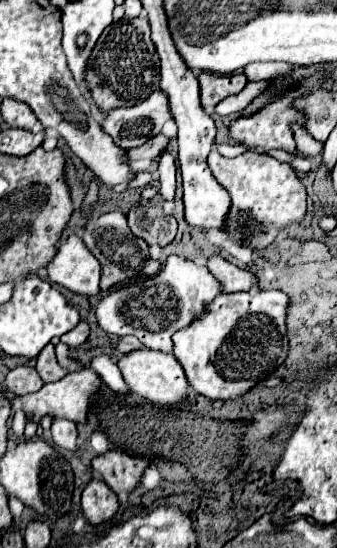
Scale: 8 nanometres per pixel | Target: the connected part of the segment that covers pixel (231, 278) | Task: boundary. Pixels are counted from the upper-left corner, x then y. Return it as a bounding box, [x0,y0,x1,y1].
[207,256,255,292]

